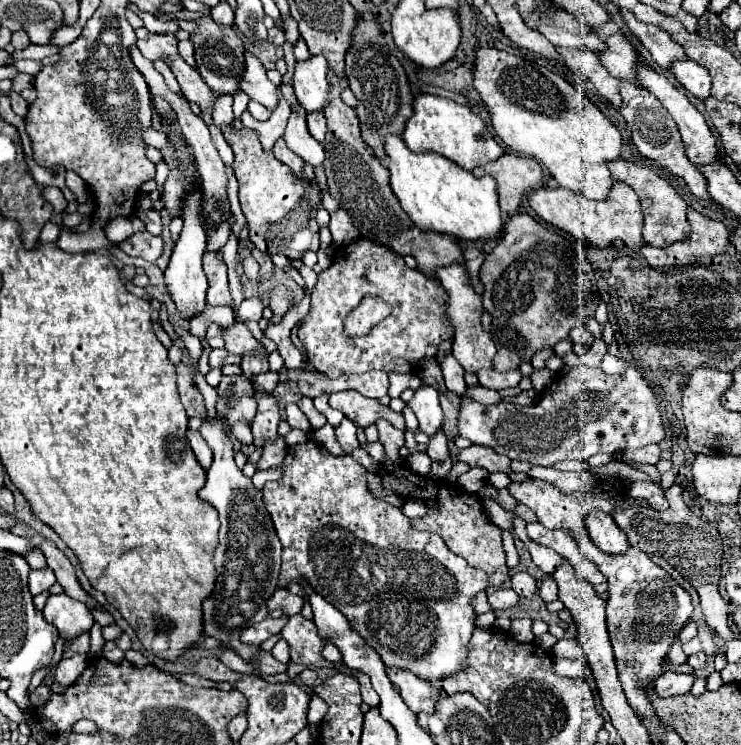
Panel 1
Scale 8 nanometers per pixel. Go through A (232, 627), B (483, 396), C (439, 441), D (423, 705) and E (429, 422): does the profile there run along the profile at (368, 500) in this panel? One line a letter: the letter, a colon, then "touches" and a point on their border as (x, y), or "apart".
A: touches (277, 537)
B: apart
C: apart
D: touches (415, 675)
E: apart

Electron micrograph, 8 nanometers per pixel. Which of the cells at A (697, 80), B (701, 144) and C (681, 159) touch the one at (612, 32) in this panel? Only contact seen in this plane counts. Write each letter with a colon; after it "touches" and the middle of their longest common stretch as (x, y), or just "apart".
A: apart
B: touches (639, 76)
C: touches (633, 84)

